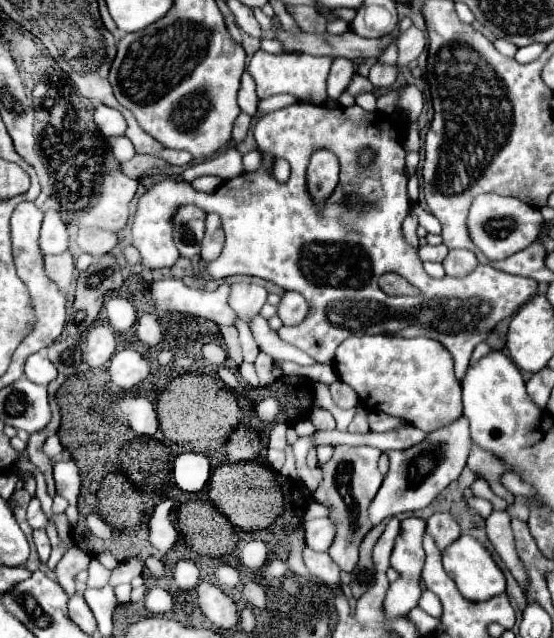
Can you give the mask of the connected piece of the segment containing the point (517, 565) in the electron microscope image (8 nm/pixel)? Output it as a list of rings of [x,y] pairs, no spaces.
[[[493,510],[493,514],[487,518],[487,538],[493,544],[493,548],[497,550],[497,554],[501,556],[503,564],[507,566],[507,570],[511,572],[515,582],[525,592],[529,586],[529,578],[527,578],[525,566],[521,564],[521,560],[517,556],[515,538],[513,538],[509,522],[511,522],[511,516],[505,510]]]

